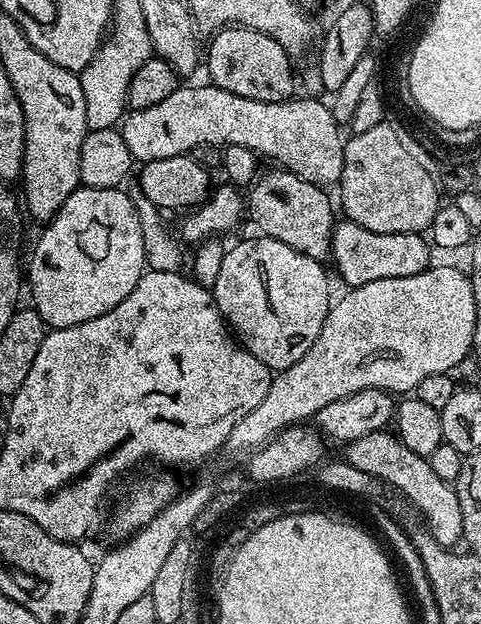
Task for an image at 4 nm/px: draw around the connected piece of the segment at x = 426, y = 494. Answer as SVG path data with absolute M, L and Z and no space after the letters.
M392 431L372 432L348 445L347 461L359 471L376 477L382 485L394 484L419 511L429 533L444 548L452 549L463 540L463 510L459 510L456 487L450 481L439 478L431 470L428 459L415 450L407 450Z

